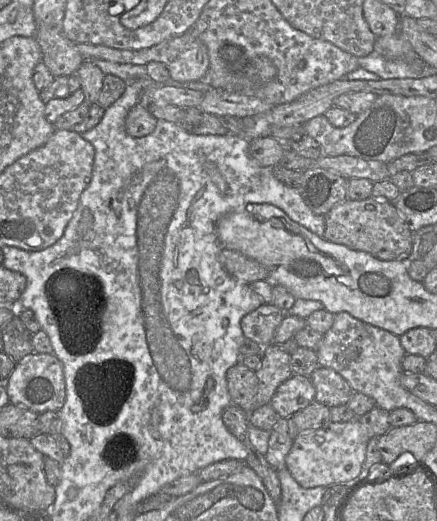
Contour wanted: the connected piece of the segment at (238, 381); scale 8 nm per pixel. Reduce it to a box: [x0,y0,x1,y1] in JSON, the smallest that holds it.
[226,361,258,413]

